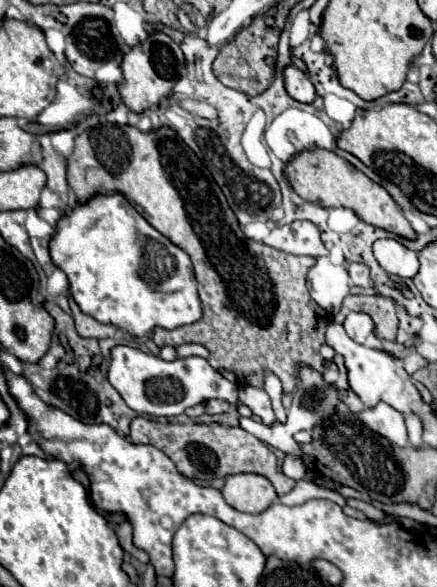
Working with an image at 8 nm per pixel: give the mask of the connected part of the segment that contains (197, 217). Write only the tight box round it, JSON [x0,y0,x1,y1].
[66,125,330,393]

